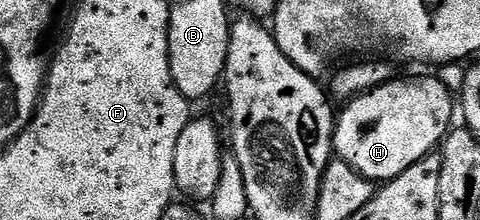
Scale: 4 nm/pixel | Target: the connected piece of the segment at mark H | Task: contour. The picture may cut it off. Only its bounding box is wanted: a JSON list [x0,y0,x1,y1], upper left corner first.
[332,76,454,182]

